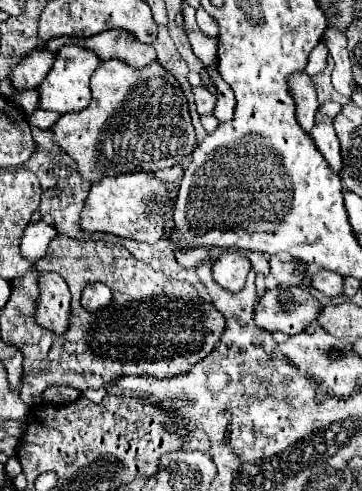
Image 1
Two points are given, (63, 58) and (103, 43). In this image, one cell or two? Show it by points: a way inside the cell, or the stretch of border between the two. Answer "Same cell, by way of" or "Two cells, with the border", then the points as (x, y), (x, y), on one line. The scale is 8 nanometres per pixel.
Two cells, with the border (56, 53), (60, 50), (60, 47), (75, 43), (86, 49), (93, 50), (102, 61)

